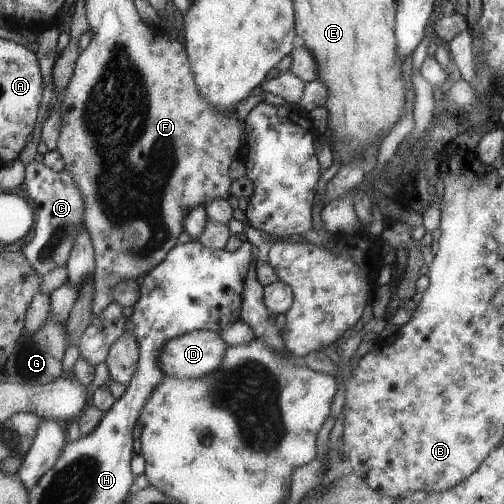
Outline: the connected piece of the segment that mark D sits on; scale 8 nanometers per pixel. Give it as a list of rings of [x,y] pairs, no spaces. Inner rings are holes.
[[[205,329],[185,332],[171,338],[159,352],[157,362],[165,377],[193,380],[203,378],[215,368],[225,354],[227,345],[219,334]]]

